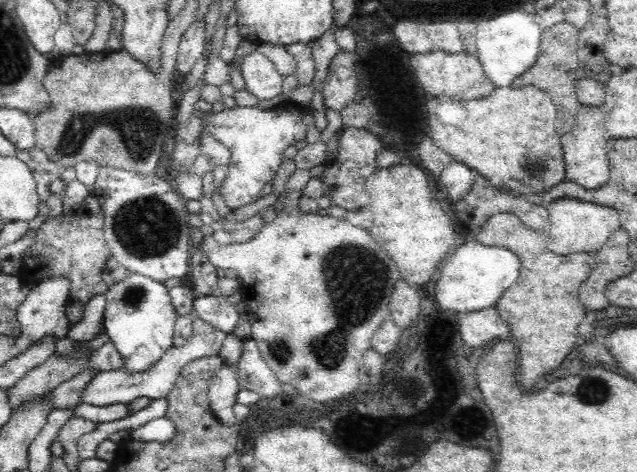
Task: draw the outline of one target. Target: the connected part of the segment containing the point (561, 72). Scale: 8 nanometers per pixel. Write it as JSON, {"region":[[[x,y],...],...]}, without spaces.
{"region":[[[565,20],[546,28],[541,32],[541,48],[536,62],[518,78],[512,80],[514,89],[532,84],[552,97],[556,110],[560,110],[560,120],[556,120],[556,128],[560,128],[562,134],[567,133],[572,128],[572,124],[576,124],[574,114],[581,107],[575,91],[576,70],[580,69],[580,63],[577,59],[578,39],[579,30]]]}

